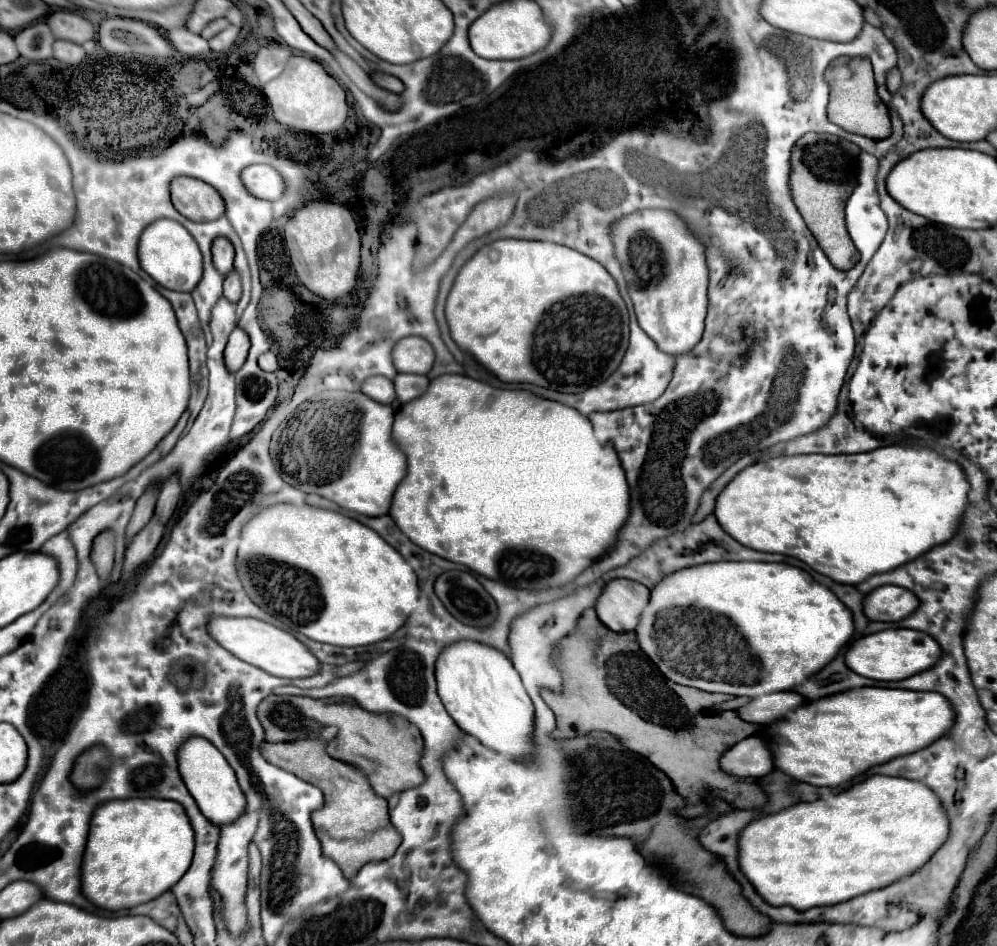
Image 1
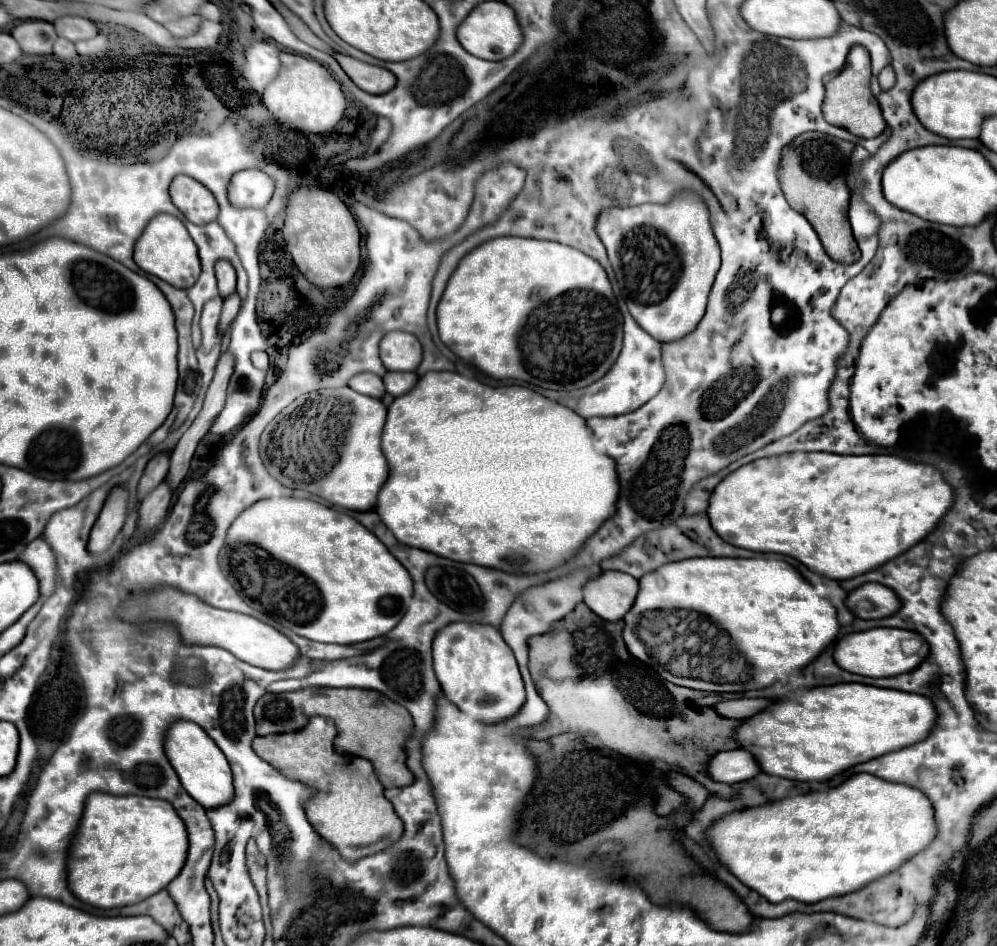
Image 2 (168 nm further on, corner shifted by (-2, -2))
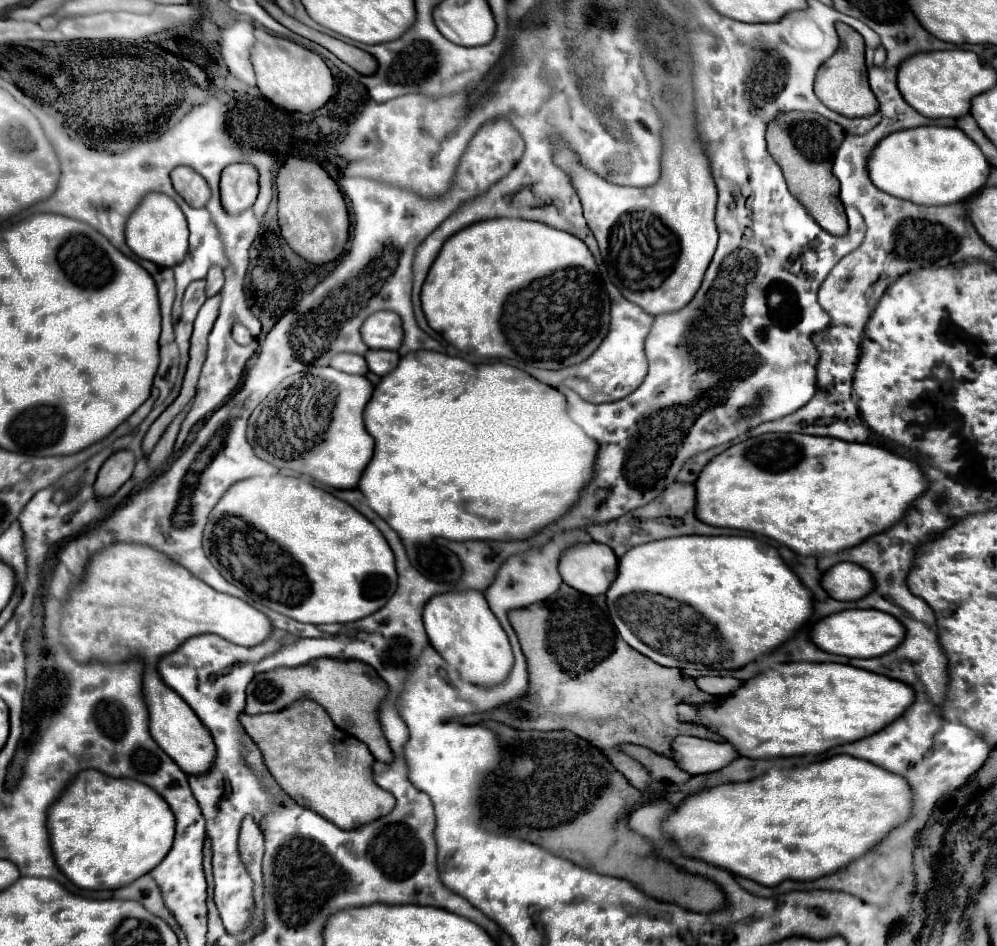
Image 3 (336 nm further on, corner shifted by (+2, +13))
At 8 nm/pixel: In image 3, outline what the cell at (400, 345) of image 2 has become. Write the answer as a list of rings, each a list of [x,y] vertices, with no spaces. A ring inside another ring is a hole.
[[[388,310],[370,314],[362,328],[362,340],[374,350],[398,350],[402,344],[402,322],[400,316]]]

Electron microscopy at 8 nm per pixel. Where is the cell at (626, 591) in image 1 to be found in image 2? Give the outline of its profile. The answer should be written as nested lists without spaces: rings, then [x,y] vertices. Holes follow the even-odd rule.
[[[604,571],[584,587],[584,603],[604,621],[622,621],[638,595],[638,579],[618,571]]]

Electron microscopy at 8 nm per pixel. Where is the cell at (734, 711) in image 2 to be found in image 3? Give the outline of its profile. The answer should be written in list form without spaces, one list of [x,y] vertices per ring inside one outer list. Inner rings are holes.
[[[700,676],[696,678],[696,686],[712,696],[728,696],[732,694],[742,682],[730,676]]]

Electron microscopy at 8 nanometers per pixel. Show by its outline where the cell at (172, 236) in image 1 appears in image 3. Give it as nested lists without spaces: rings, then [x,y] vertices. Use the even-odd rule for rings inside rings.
[[[158,192],[146,194],[142,198],[142,204],[138,204],[138,208],[130,214],[130,220],[126,222],[124,232],[126,232],[128,248],[138,258],[150,260],[158,266],[168,266],[168,268],[176,266],[186,256],[188,224],[186,224],[186,218],[182,216],[182,210],[178,208],[178,204],[166,194],[158,194]]]

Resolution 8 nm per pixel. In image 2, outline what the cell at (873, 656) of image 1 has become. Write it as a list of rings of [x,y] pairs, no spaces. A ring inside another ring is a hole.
[[[888,627],[850,633],[842,637],[834,647],[834,659],[842,669],[876,679],[914,671],[914,667],[918,667],[918,663],[922,663],[922,659],[926,659],[928,653],[930,653],[930,645],[926,643],[926,639],[922,639],[922,635],[906,629],[888,629]]]

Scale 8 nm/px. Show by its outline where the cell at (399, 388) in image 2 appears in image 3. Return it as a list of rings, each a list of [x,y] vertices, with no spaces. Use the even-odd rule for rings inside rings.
[[[368,350],[364,354],[364,358],[366,358],[366,364],[368,364],[370,372],[374,372],[378,376],[384,376],[390,370],[396,368],[396,364],[400,360],[400,354],[392,352],[392,350]]]

